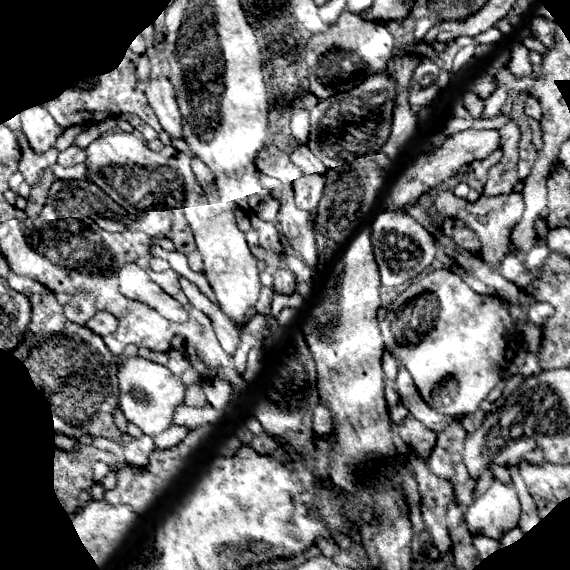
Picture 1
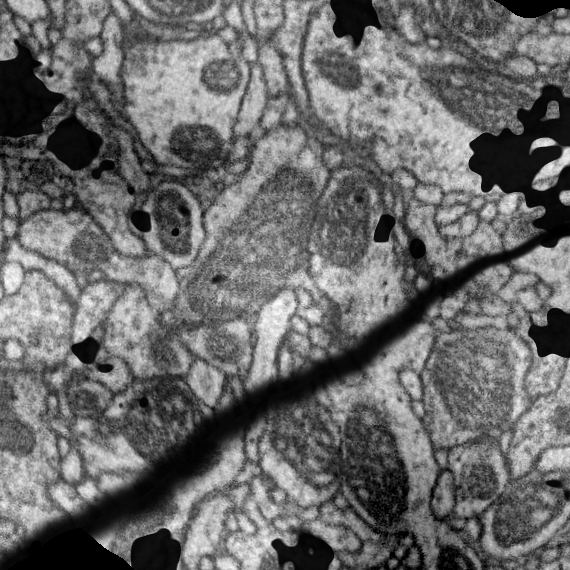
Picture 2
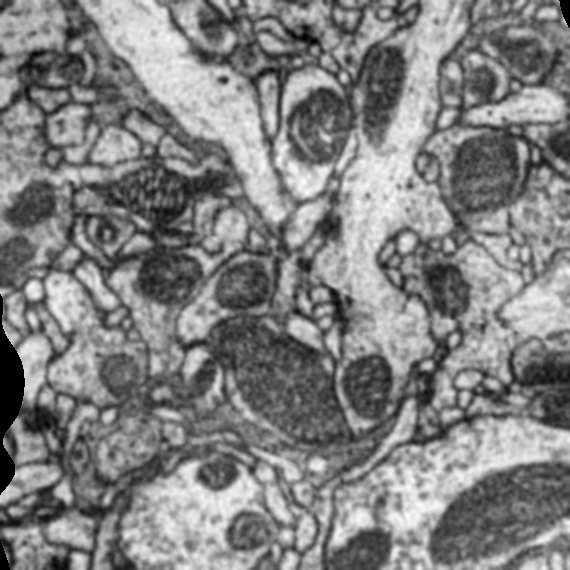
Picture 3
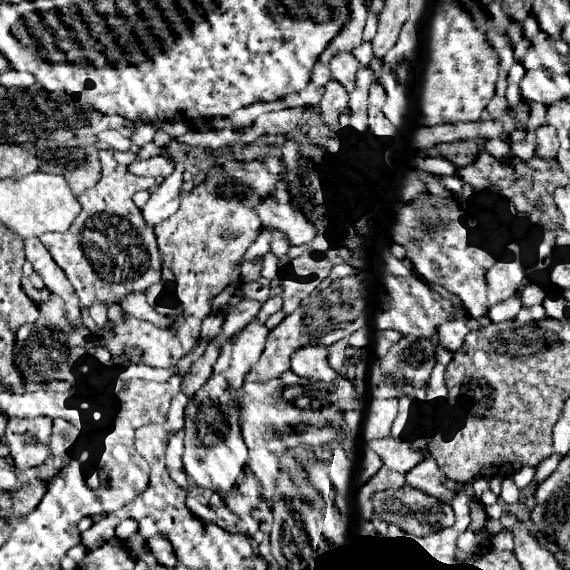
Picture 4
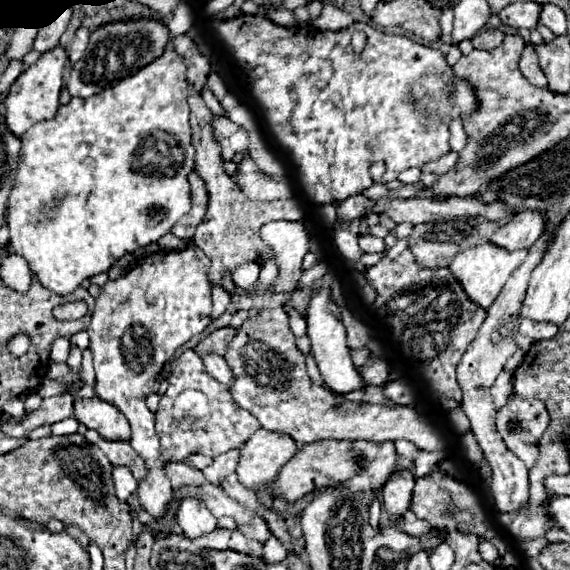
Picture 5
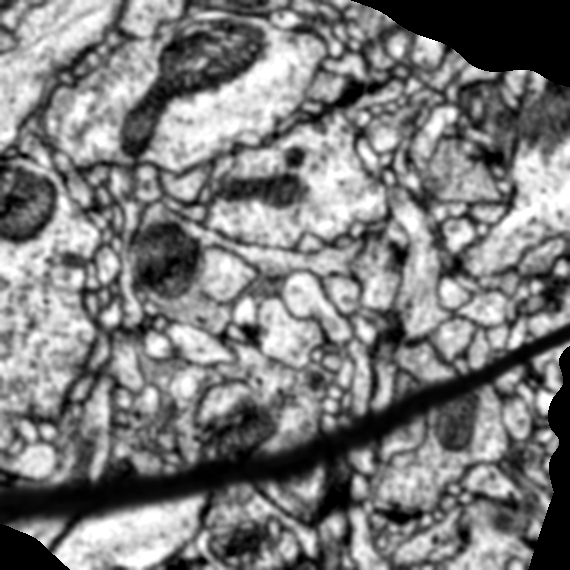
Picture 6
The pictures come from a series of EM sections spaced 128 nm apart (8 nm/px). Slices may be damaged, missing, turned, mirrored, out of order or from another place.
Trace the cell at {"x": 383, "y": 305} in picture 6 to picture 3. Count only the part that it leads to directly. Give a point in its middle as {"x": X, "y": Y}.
{"x": 154, "y": 285}

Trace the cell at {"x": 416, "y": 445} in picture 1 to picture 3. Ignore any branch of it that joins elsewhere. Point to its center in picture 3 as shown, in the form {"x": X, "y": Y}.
{"x": 305, "y": 529}

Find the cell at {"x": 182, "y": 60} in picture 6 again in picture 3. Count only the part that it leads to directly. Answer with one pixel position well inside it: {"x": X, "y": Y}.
{"x": 200, "y": 525}

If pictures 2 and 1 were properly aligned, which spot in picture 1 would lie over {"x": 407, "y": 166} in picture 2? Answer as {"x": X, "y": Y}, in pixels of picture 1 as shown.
{"x": 258, "y": 442}

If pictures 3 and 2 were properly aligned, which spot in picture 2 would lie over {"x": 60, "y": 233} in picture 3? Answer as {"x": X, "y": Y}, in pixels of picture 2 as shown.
{"x": 45, "y": 402}

